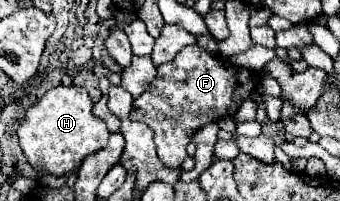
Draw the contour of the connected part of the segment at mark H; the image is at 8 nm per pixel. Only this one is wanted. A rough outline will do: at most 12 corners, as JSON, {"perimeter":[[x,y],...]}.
{"perimeter":[[80,86],[28,108],[18,140],[38,174],[78,170],[106,146]]}

